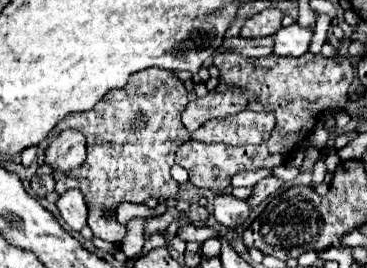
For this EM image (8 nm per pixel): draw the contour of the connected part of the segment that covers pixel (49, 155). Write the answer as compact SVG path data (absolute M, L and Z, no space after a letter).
M65 130L53 138L53 142L45 150L45 164L53 168L53 172L71 172L79 168L85 160L85 138L79 130Z

